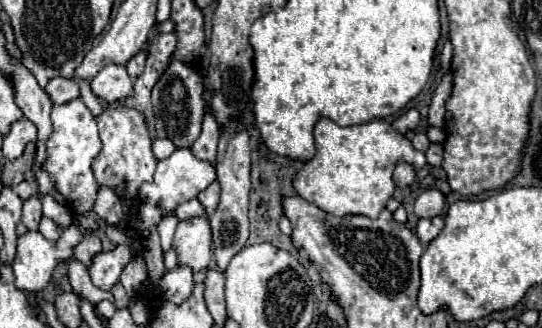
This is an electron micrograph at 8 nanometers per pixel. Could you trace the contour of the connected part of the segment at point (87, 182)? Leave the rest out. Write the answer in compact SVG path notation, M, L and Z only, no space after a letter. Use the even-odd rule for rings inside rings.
M76 98L66 104L54 104L52 124L54 124L54 132L48 140L48 158L44 162L44 168L54 178L56 190L66 198L66 206L70 210L88 212L88 210L92 210L94 200L98 196L98 184L92 176L90 164L102 148L94 116L84 106L84 102L80 98Z

